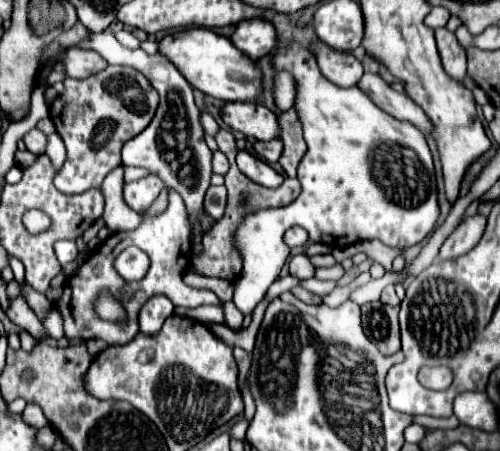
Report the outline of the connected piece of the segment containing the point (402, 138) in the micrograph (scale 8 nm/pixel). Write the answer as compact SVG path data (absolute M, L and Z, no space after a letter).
M278 39L270 63L276 71L288 71L296 83L298 95L294 99L294 109L298 113L298 121L302 123L308 151L298 167L298 179L302 183L302 193L298 199L286 207L244 213L238 229L234 231L234 247L244 263L242 275L234 287L234 305L244 315L254 311L254 307L264 299L268 287L280 277L280 271L290 255L290 247L285 244L283 237L286 229L292 225L304 227L308 235L312 235L314 243L326 243L330 247L346 247L364 239L380 239L388 247L408 249L428 237L438 221L434 163L426 139L416 125L390 117L386 111L378 109L358 87L344 89L330 83L326 77L322 77L316 57L300 43L282 43Z

